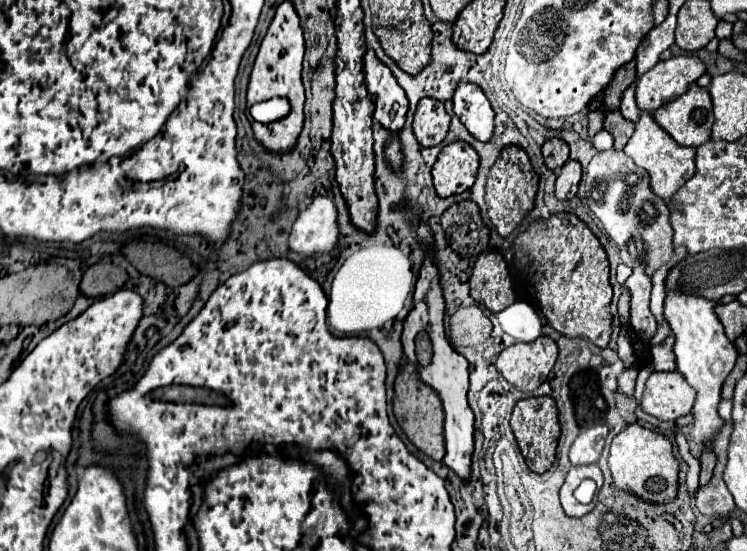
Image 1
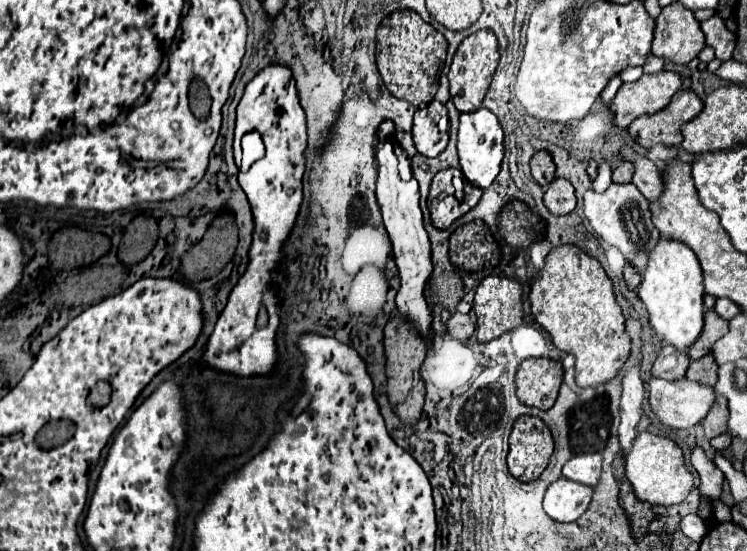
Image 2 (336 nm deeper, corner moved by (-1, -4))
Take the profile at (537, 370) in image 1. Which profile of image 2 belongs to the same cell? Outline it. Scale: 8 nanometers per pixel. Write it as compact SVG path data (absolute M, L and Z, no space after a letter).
M524 359L516 371L516 393L524 405L550 409L558 397L564 379L560 361Z

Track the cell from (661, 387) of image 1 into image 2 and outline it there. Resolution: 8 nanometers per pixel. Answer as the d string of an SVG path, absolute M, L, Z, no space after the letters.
M650 379L650 407L660 423L674 429L686 429L700 423L714 405L714 389L690 379L664 381Z

